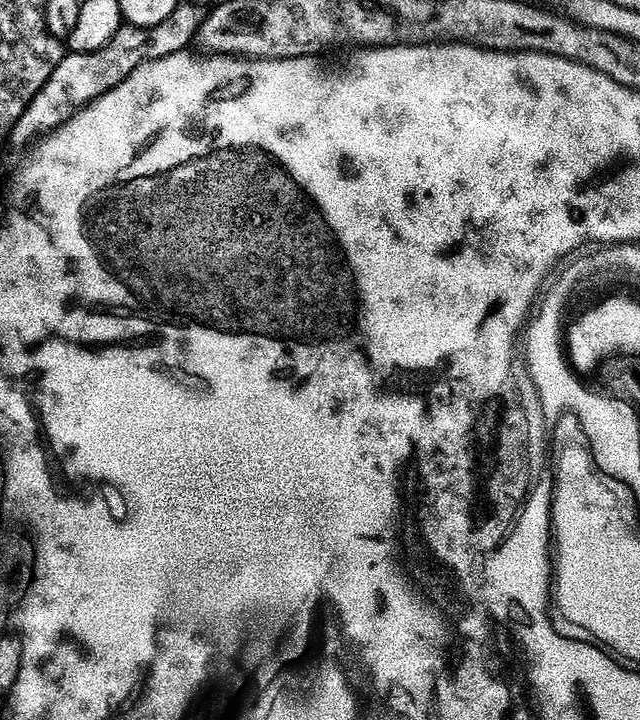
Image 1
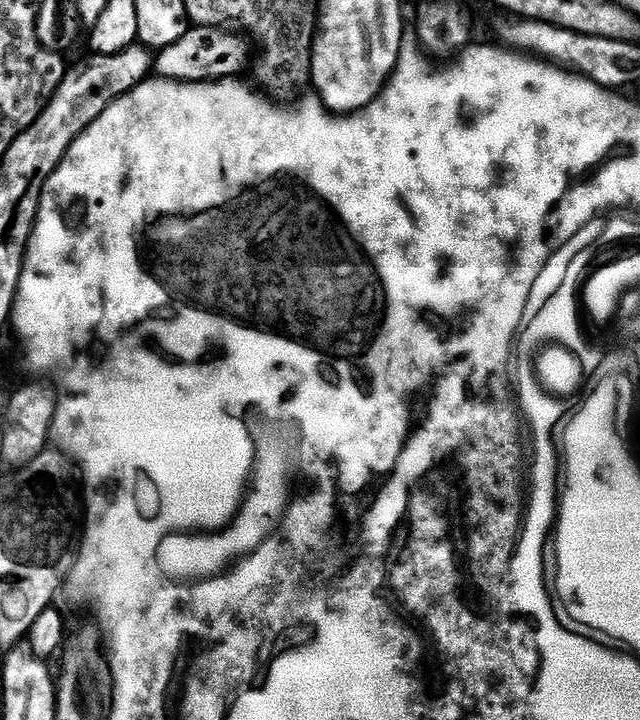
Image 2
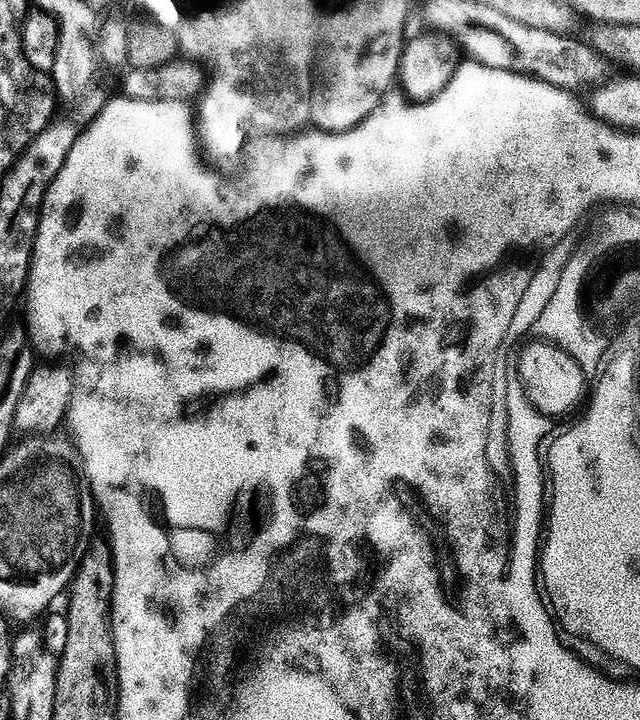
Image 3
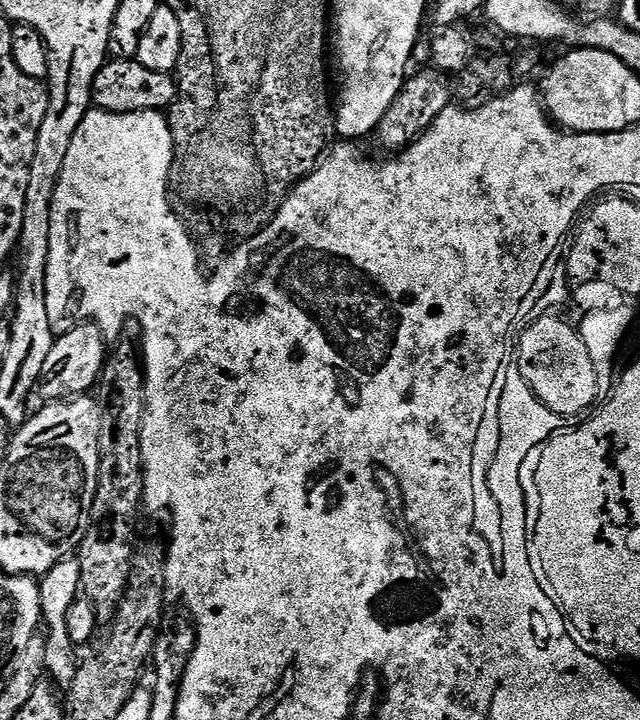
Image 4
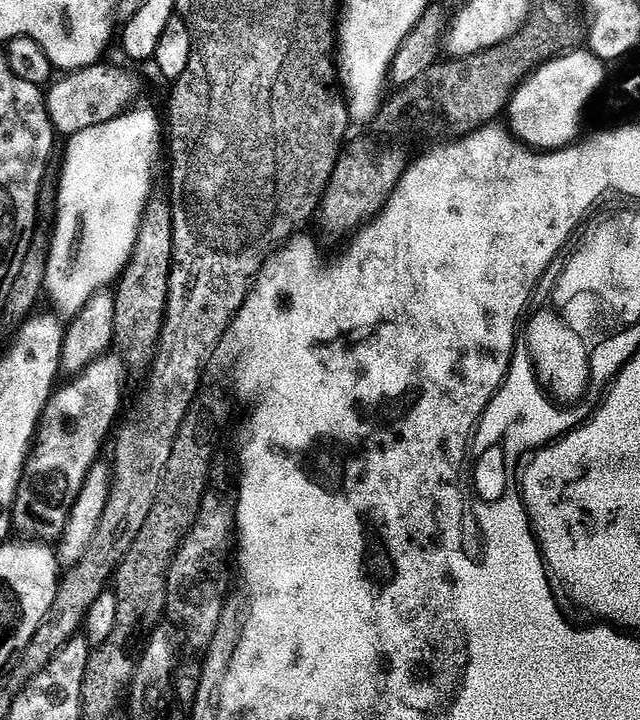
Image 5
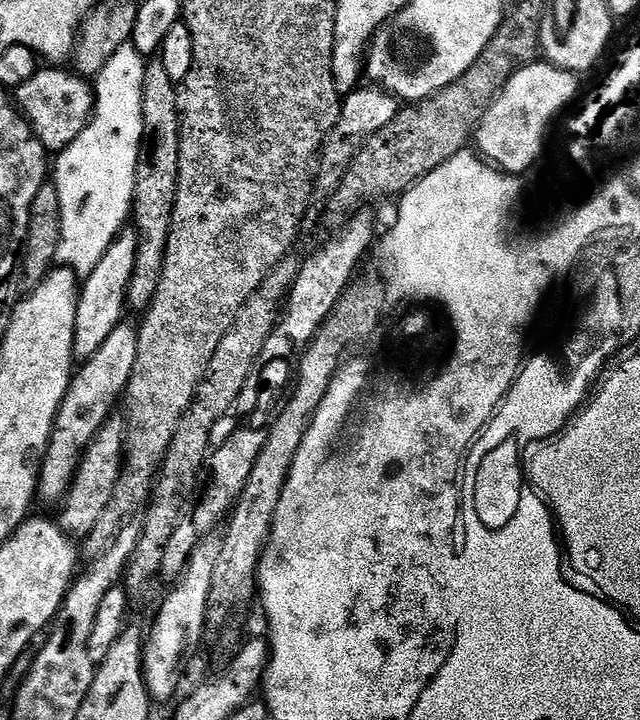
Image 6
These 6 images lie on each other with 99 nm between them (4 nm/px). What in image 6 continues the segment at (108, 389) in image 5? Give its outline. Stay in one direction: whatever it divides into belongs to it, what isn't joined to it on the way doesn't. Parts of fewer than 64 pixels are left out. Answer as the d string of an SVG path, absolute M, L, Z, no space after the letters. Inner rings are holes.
M121 322L106 342L103 342L102 348L79 365L56 415L56 423L52 426L52 437L48 439L48 450L44 453L43 464L40 465L39 499L42 498L46 503L52 504L55 500L63 501L68 495L81 456L113 413L112 407L115 404L117 407L130 382L130 374L134 370L136 361L137 337L138 332L135 327L131 328L128 322Z

